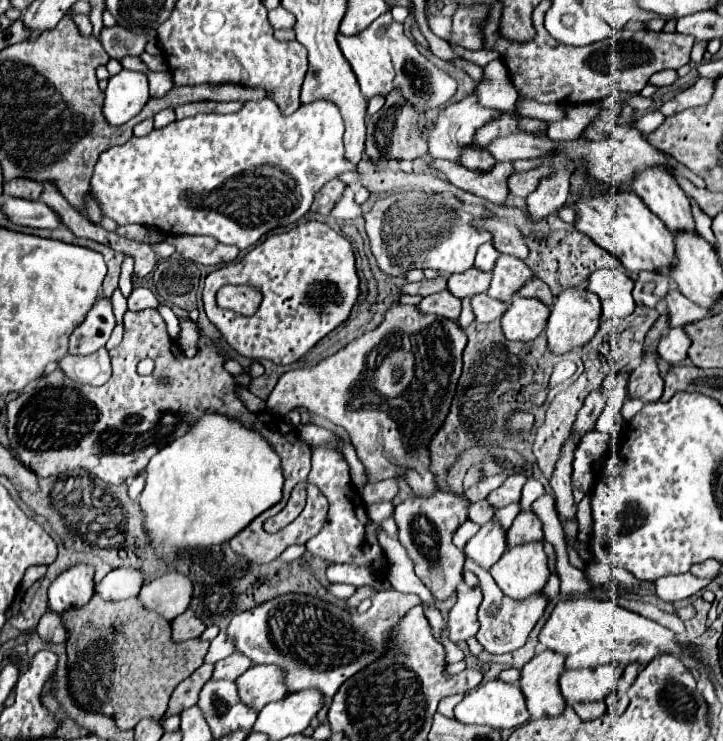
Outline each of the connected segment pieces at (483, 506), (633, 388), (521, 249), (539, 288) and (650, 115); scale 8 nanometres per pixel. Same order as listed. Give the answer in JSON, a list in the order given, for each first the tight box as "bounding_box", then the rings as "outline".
[{"bounding_box":[469,500,495,520],"outline":[[[483,500],[483,502],[475,502],[469,506],[469,520],[491,520],[495,514],[495,508]]]},{"bounding_box":[629,314,669,402],"outline":[[[661,314],[653,328],[645,336],[645,348],[641,356],[641,364],[631,372],[629,376],[629,396],[647,402],[655,402],[663,394],[663,378],[659,374],[659,354],[657,344],[663,338],[663,334],[669,330],[669,314]]]},{"bounding_box":[477,220,529,260],"outline":[[[483,220],[483,222],[477,222],[477,224],[481,228],[487,228],[489,232],[493,232],[493,244],[499,252],[519,256],[521,260],[525,260],[529,256],[525,236],[521,234],[521,230],[517,226],[513,226],[505,220]]]},{"bounding_box":[517,278,553,306],"outline":[[[539,278],[527,280],[525,286],[523,286],[517,294],[519,294],[519,296],[527,296],[527,298],[531,298],[531,296],[541,298],[547,306],[553,306],[553,294],[551,294],[549,286],[547,286],[543,280],[539,280]]]},{"bounding_box":[635,110,665,134],"outline":[[[653,110],[653,112],[647,112],[645,116],[641,116],[641,118],[635,122],[635,128],[641,130],[643,134],[649,134],[649,132],[653,132],[655,128],[659,128],[659,124],[661,124],[663,120],[665,120],[665,118],[661,116],[661,112],[659,112],[659,110]]]}]

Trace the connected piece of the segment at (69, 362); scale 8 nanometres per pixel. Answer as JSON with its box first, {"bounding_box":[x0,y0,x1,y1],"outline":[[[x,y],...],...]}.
{"bounding_box":[59,348,111,386],"outline":[[[105,348],[89,356],[67,354],[59,362],[59,368],[69,380],[79,384],[89,384],[89,386],[103,386],[111,378],[111,364]]]}

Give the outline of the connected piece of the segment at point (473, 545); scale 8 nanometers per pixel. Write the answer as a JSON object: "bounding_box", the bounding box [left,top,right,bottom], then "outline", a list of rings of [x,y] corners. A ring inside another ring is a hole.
{"bounding_box":[463,522,505,570],"outline":[[[493,522],[483,524],[481,530],[463,548],[465,556],[479,564],[483,570],[491,570],[491,566],[503,556],[505,550],[505,532]]]}

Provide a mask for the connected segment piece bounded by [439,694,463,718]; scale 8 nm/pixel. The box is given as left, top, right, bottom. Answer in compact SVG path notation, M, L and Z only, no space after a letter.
M455 694L455 696L447 696L439 702L439 712L445 714L445 716L451 716L453 718L453 708L455 704L459 704L463 700L463 694Z

